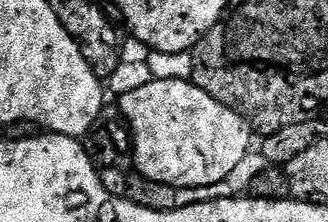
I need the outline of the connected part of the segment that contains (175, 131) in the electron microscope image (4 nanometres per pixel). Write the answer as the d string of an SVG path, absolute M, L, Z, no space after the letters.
M154 79L135 92L120 96L120 118L131 132L131 163L145 179L162 183L168 189L213 186L232 176L233 170L251 151L251 128L240 115L212 99L192 81L184 79Z

